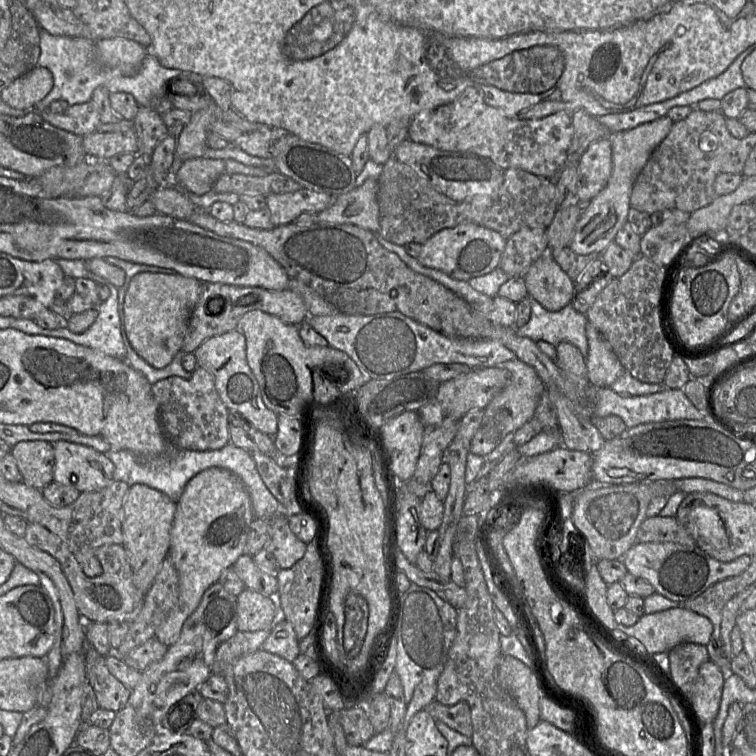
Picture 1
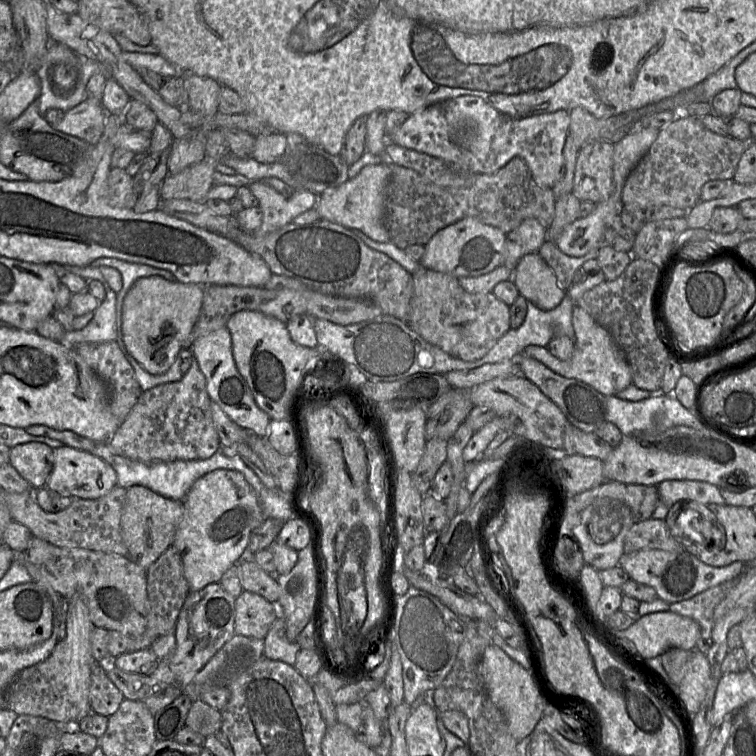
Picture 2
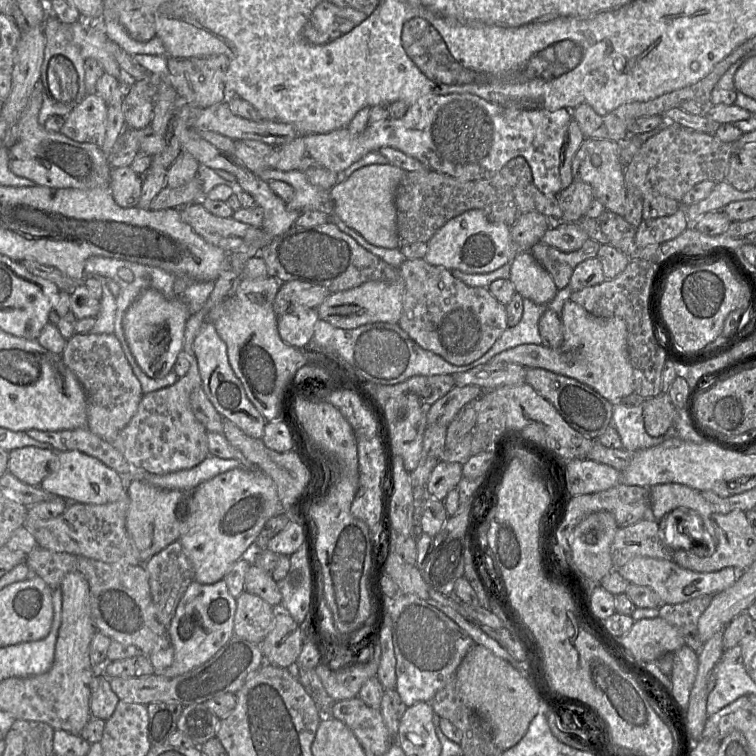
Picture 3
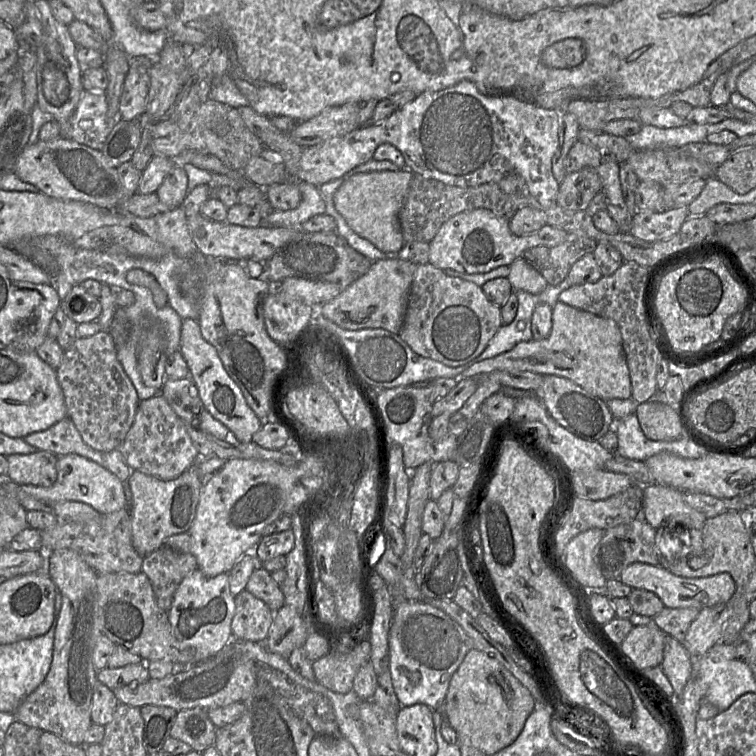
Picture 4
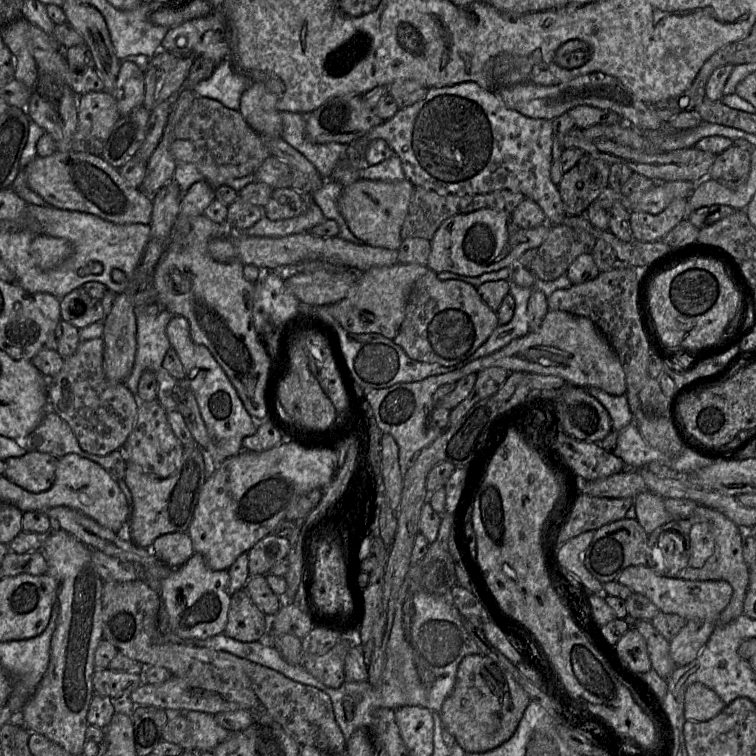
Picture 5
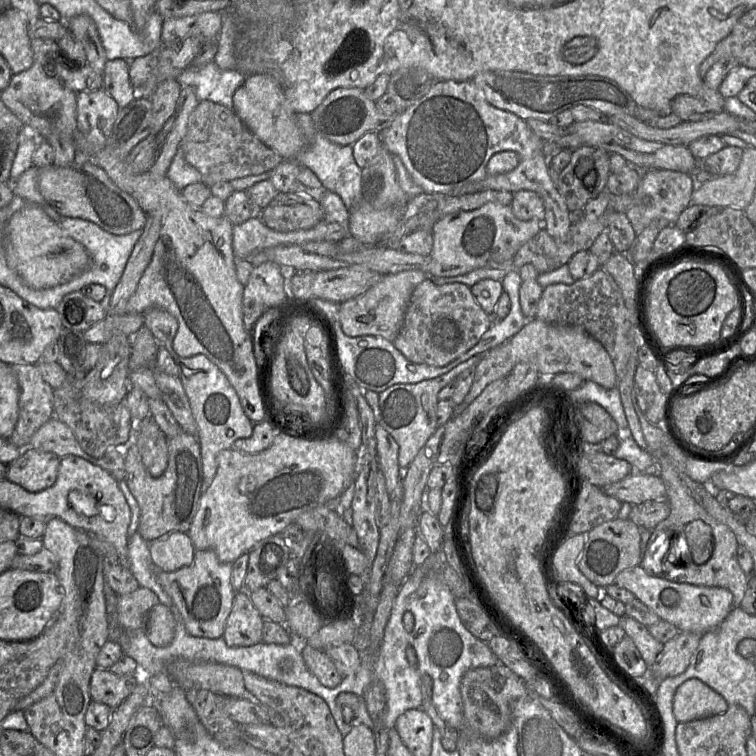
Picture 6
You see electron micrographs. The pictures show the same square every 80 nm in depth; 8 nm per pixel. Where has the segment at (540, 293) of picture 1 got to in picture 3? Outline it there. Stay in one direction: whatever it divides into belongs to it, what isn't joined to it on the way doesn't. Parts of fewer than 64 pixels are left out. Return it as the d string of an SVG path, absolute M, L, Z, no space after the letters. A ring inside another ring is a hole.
M520 252L510 264L509 280L516 293L536 304L546 304L554 299L558 288L552 276L530 252Z

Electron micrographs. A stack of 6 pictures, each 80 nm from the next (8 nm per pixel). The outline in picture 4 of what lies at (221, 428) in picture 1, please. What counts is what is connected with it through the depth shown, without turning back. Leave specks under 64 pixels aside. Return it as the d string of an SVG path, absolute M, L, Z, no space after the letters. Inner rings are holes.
M160 393L139 402L134 422L118 450L132 471L160 480L177 478L200 459L185 423Z

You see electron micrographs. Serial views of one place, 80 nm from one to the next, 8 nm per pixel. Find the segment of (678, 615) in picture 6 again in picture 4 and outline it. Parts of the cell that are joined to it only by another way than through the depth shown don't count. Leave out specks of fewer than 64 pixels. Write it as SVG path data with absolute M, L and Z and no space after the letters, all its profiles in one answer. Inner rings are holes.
M635 562L627 566L619 580L632 589L653 592L666 608L697 608L702 610L728 602L735 593L735 582L730 574L723 572L709 577L685 578L672 574L660 565Z

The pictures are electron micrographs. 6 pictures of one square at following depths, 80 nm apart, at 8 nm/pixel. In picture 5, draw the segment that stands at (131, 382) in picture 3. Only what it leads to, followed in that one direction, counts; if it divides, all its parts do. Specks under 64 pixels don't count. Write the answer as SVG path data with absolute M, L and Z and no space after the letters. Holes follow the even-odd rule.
M103 337L82 341L76 351L63 360L59 373L49 379L49 409L73 430L82 450L106 456L122 448L130 435L140 402L125 382L109 381L103 370Z

